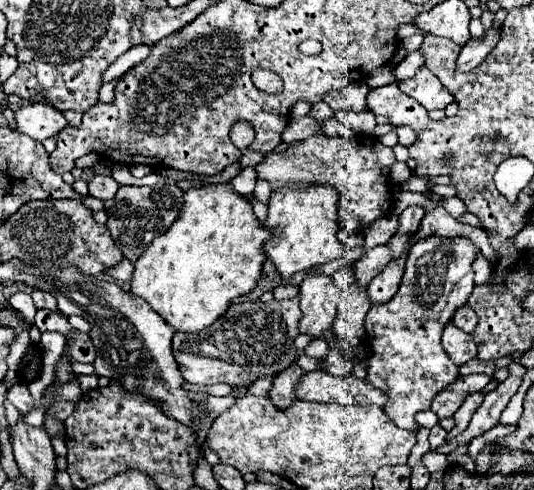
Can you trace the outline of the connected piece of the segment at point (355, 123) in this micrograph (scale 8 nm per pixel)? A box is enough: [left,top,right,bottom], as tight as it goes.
[336,111,376,137]

